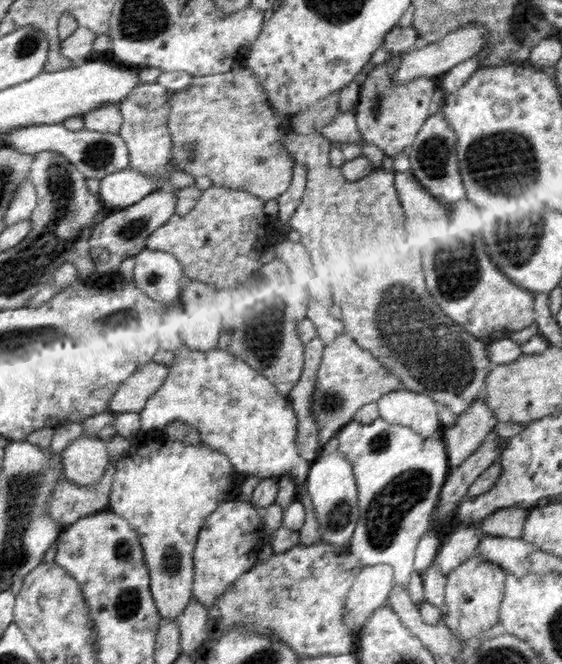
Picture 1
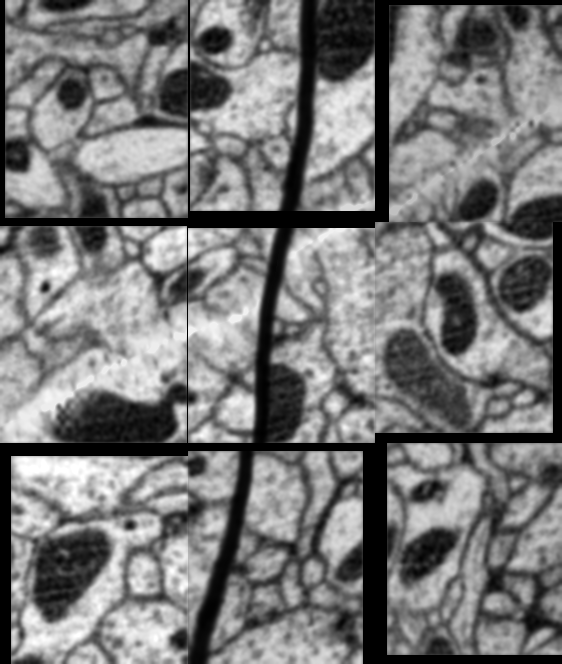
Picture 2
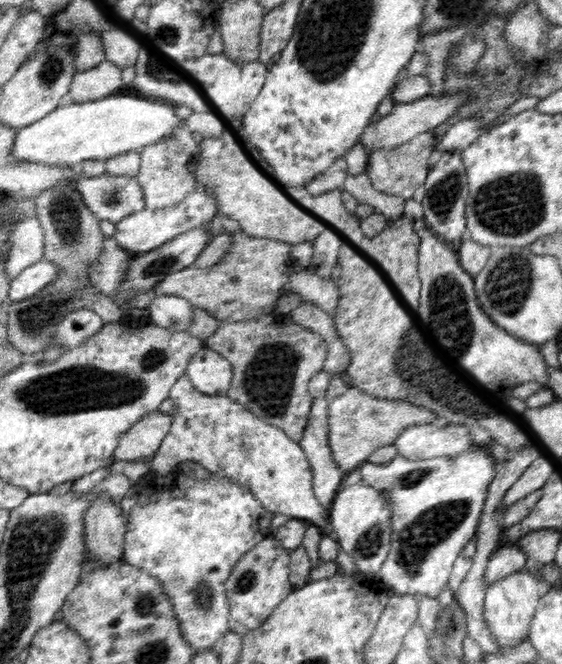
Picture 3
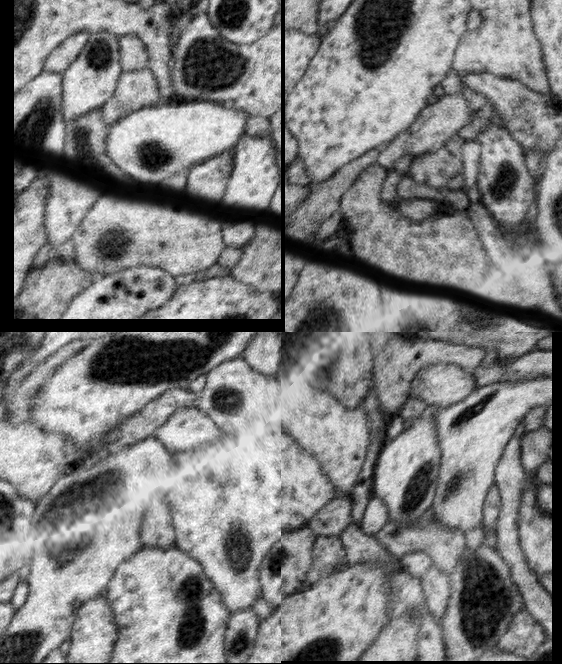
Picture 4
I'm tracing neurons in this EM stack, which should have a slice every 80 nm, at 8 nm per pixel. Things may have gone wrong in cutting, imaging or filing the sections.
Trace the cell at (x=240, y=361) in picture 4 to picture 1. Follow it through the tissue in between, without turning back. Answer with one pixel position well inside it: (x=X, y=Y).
(x=236, y=410)

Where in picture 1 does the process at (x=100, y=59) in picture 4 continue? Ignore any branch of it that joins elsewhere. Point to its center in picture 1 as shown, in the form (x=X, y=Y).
(x=22, y=54)

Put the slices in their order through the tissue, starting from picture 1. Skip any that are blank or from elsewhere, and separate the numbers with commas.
1, 3, 2, 4

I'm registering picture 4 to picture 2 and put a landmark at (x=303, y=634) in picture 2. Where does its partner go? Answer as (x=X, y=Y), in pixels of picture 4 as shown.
(x=362, y=583)

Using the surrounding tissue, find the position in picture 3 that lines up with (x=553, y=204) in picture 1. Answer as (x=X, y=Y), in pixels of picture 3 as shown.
(x=537, y=252)

